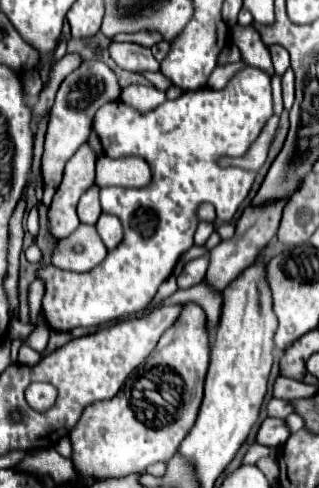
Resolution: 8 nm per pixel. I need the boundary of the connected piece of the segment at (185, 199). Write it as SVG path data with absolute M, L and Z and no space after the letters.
M248 67L240 71L224 89L216 91L210 87L184 91L178 99L166 101L164 105L140 113L122 101L112 101L98 109L94 117L96 133L102 141L104 153L110 159L120 157L142 157L148 161L152 169L152 183L144 189L126 189L126 187L102 187L100 189L100 205L102 211L116 215L124 225L124 239L122 243L108 251L108 257L88 275L72 273L64 269L56 269L54 265L46 265L38 271L38 277L46 281L46 293L42 299L42 307L46 313L46 321L54 331L70 331L74 327L92 327L100 325L108 319L116 319L134 311L144 309L156 295L158 287L172 275L172 269L182 253L186 253L194 245L194 231L196 231L196 217L194 211L200 203L212 203L216 207L218 219L228 223L234 213L238 211L240 203L246 199L256 171L246 171L240 167L220 169L216 159L220 155L228 157L242 157L248 151L248 145L256 141L260 129L268 123L274 115L272 109L272 89L270 77L262 69Z

